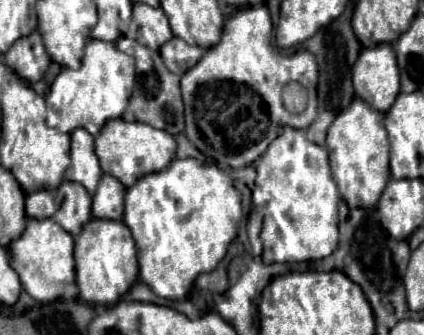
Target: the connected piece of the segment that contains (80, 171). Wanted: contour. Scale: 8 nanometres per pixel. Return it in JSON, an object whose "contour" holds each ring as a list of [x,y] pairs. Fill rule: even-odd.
{"contour":[[[83,128],[73,130],[71,132],[71,166],[65,174],[65,180],[79,182],[87,188],[89,194],[93,194],[101,174],[103,172],[99,168],[99,160],[93,148],[93,136]]]}

